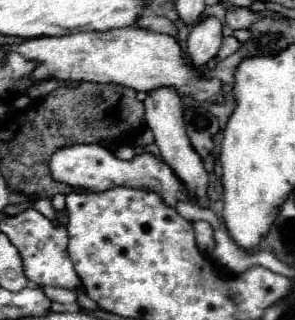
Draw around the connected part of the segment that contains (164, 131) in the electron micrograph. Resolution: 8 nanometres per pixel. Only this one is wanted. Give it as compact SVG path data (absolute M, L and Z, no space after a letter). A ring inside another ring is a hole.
M159 87L149 93L145 99L145 121L147 127L155 135L155 143L161 151L161 159L173 169L173 173L179 177L183 191L189 199L197 199L197 205L209 207L207 187L209 187L209 173L203 167L203 159L199 153L191 147L191 141L187 139L185 125L183 125L183 109L181 109L181 97L171 87Z

